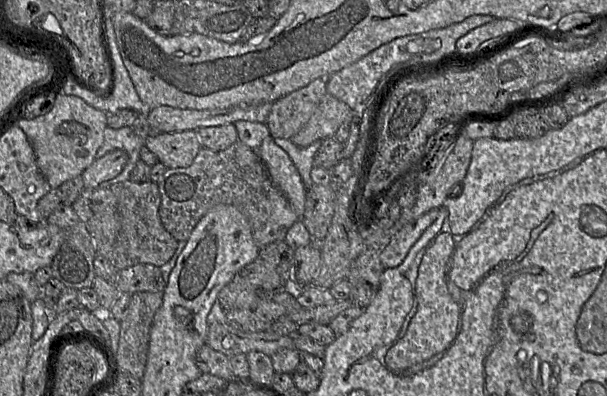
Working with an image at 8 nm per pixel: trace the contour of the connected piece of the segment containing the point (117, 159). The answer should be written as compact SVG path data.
M120 149L112 150L101 158L96 158L81 174L84 189L97 188L101 182L115 178L122 172L127 161L127 152Z

